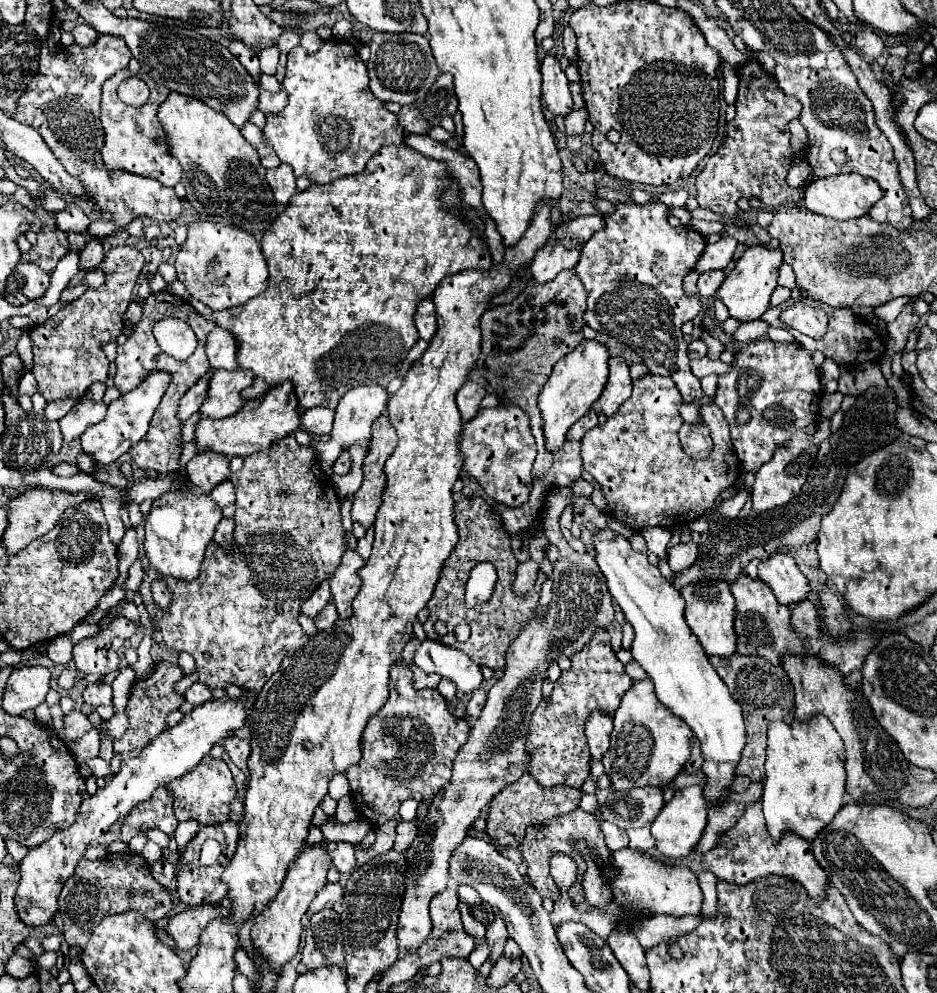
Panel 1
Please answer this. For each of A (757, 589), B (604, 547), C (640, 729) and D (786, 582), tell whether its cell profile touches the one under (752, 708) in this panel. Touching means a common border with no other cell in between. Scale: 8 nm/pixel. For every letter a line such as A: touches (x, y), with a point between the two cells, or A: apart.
A: touches (760, 656)
B: touches (738, 704)
C: apart
D: apart

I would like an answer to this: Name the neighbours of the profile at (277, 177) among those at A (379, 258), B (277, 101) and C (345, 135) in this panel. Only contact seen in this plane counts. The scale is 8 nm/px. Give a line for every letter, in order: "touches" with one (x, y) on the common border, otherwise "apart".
A: touches (290, 199)
B: apart
C: touches (291, 167)

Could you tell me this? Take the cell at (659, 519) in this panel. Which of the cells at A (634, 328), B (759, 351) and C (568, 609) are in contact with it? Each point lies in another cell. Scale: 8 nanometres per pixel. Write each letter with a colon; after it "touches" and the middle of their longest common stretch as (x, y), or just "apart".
A: touches (672, 382)
B: touches (729, 434)
C: apart

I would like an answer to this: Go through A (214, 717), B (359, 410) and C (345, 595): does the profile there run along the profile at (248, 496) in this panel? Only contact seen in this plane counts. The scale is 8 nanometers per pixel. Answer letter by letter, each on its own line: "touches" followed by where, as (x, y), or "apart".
A: touches (250, 690)
B: touches (318, 460)
C: touches (338, 563)

